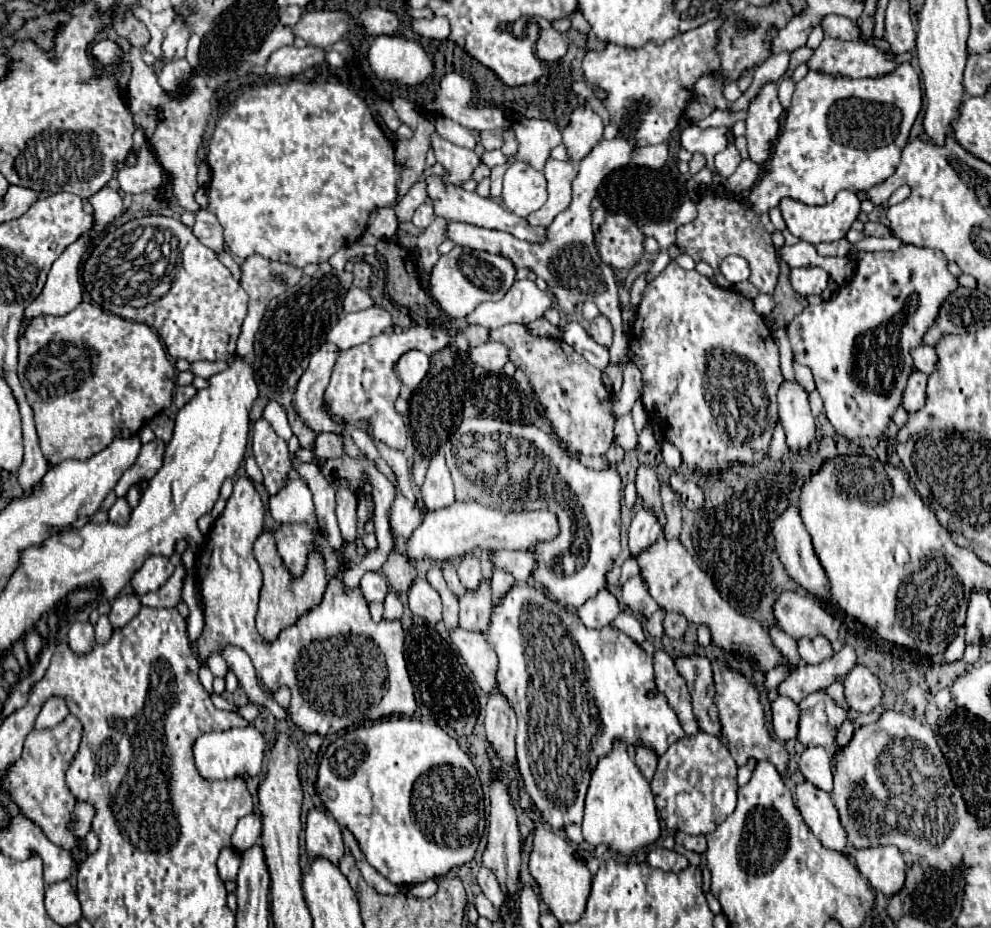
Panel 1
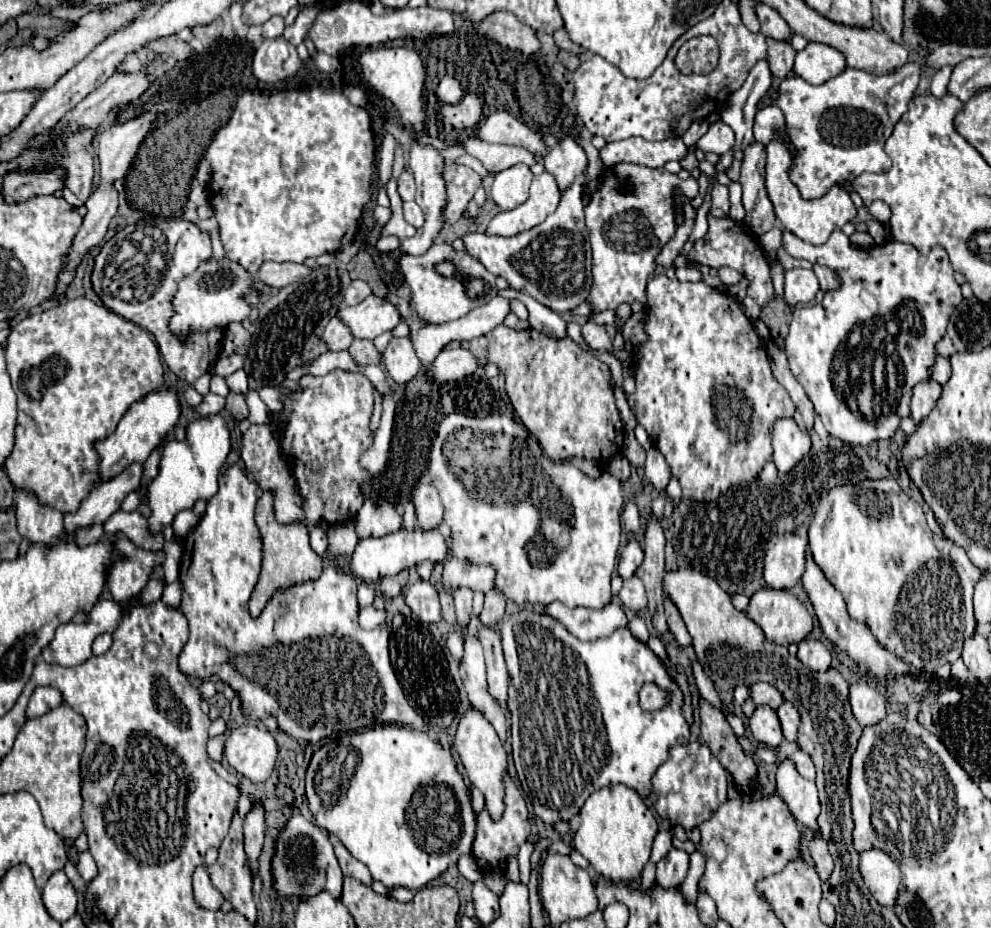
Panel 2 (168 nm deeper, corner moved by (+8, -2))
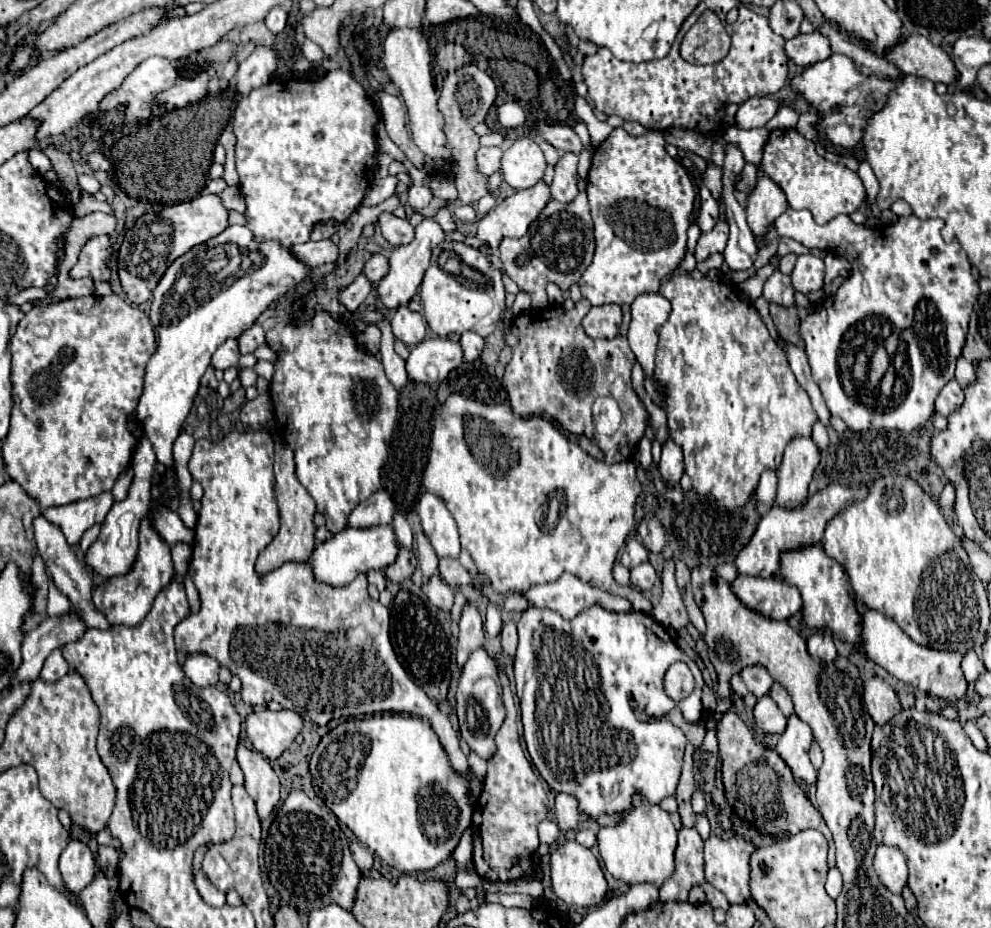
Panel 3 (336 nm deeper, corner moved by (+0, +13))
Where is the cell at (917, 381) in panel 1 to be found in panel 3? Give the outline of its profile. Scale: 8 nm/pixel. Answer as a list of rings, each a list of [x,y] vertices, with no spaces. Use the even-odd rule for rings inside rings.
[[[953,379],[953,381],[949,381],[949,383],[941,389],[941,393],[939,393],[937,401],[935,401],[935,411],[937,411],[939,415],[943,415],[943,417],[949,417],[955,409],[959,409],[959,405],[963,405],[963,389],[961,389],[959,383]]]

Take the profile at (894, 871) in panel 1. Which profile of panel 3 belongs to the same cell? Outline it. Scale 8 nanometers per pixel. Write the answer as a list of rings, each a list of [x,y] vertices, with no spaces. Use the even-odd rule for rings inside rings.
[[[879,845],[875,853],[875,871],[891,893],[901,893],[907,885],[907,859],[897,847]]]

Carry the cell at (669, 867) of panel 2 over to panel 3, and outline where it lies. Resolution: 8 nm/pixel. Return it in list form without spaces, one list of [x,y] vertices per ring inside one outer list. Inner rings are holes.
[[[681,829],[679,831],[679,845],[675,851],[675,873],[665,881],[659,891],[659,901],[687,901],[691,887],[699,885],[711,907],[721,907],[727,911],[729,903],[725,895],[707,883],[703,873],[703,839],[699,837],[697,829]]]

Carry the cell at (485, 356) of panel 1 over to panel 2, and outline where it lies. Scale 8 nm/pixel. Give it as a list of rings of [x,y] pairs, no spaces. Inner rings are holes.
[[[453,348],[453,350],[443,350],[427,366],[427,372],[437,382],[449,382],[471,376],[477,368],[479,368],[479,360],[475,360],[475,356],[467,348]]]

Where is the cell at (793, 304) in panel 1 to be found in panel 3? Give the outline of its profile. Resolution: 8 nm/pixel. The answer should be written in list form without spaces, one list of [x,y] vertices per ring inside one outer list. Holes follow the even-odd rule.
[[[771,303],[771,319],[773,319],[773,323],[775,323],[775,327],[777,327],[777,331],[779,331],[779,335],[785,343],[803,347],[803,341],[799,341],[797,307],[785,309],[785,307],[779,307],[779,305]]]

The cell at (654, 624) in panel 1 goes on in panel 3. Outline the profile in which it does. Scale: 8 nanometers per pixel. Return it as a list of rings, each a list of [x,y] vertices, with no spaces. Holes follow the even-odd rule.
[[[667,561],[663,569],[663,595],[661,595],[661,609],[653,609],[653,617],[673,629],[683,629],[689,625],[689,617],[681,599],[681,593],[675,583],[675,563]]]

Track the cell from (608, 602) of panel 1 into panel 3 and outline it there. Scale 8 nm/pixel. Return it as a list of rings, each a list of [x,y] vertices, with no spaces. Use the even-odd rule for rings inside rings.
[[[563,573],[553,583],[533,585],[525,593],[525,597],[529,599],[529,603],[533,607],[557,611],[563,619],[573,619],[577,613],[581,613],[583,609],[587,609],[595,603],[601,605],[603,609],[609,609],[615,613],[631,611],[631,603],[627,599],[609,595],[601,589],[595,589],[595,587],[579,581],[579,577],[575,577],[571,573]]]

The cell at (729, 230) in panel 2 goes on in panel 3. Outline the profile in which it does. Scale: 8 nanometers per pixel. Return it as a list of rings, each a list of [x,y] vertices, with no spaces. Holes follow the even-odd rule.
[[[779,269],[767,279],[765,289],[763,289],[763,297],[771,303],[777,305],[795,305],[795,291],[791,285],[791,277],[783,275]]]

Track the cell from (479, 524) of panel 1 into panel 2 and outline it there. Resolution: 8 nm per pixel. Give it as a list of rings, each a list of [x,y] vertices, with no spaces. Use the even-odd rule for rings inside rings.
[[[415,528],[411,532],[409,530],[399,530],[395,534],[387,534],[387,536],[381,536],[381,538],[363,538],[363,540],[359,540],[359,544],[353,552],[349,568],[361,580],[375,582],[377,578],[399,574],[399,572],[403,572],[407,568],[413,568],[413,566],[417,566],[425,560],[431,560],[435,564],[445,562],[447,552],[449,552],[447,538],[439,530],[431,530],[431,532],[423,532],[421,528]]]

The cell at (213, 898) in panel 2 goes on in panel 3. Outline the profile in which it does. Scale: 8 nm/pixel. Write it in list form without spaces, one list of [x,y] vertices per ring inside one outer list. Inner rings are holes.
[[[199,871],[199,873],[195,875],[195,887],[197,887],[201,899],[203,899],[207,905],[211,905],[211,907],[223,907],[223,905],[225,905],[225,895],[223,895],[221,891],[217,891],[217,889],[207,881],[207,877],[205,877],[203,871]]]

